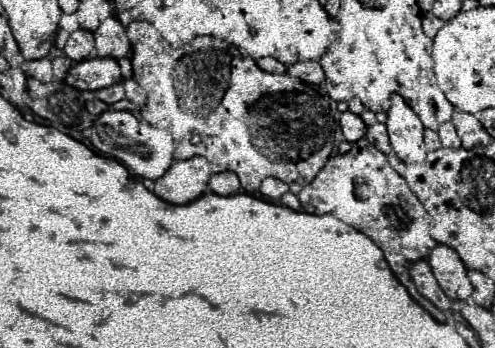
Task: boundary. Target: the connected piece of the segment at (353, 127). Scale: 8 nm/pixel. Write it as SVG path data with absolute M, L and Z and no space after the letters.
M350 111L342 113L340 127L342 127L344 141L348 141L348 143L356 143L356 141L360 141L366 135L366 125L362 123L362 119L358 115L354 115Z

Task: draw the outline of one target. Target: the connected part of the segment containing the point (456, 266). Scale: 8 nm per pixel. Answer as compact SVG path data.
M436 245L436 249L428 257L428 265L438 285L452 301L466 301L472 295L472 285L468 281L466 267L456 255L456 251L444 245Z

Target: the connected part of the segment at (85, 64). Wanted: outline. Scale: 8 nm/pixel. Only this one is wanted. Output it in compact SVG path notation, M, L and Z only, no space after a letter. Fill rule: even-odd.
M84 59L72 65L64 75L64 83L78 91L98 91L122 81L122 71L116 59Z

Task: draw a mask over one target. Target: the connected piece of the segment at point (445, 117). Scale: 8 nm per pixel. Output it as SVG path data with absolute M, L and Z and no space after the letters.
M436 85L428 87L420 93L418 103L414 105L414 113L420 117L422 125L432 131L438 131L438 127L442 123L448 123L454 117L452 105L444 99L442 91Z

